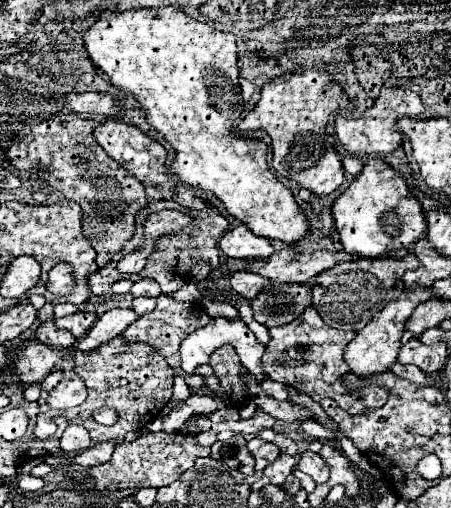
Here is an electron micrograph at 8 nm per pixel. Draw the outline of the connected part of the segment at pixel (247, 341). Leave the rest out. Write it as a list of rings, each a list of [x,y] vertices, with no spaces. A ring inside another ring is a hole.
[[[213,318],[205,328],[189,334],[183,344],[181,344],[181,368],[191,374],[195,372],[195,368],[199,368],[201,364],[209,364],[209,358],[211,354],[223,346],[223,344],[233,344],[237,354],[241,356],[243,360],[243,366],[257,378],[257,380],[265,380],[265,370],[263,370],[263,362],[261,362],[261,356],[265,352],[265,348],[257,342],[257,338],[253,336],[253,332],[245,326],[243,320],[229,320],[229,318]]]

